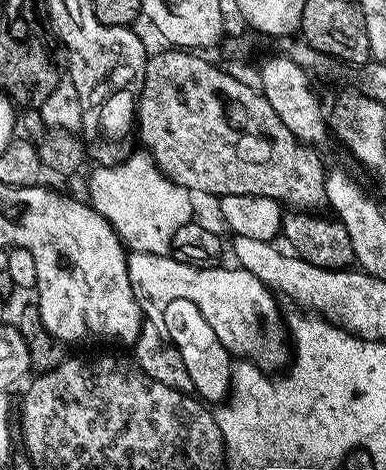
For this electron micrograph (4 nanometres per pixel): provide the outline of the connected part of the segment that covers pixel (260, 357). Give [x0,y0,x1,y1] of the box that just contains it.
[127,252,289,373]

